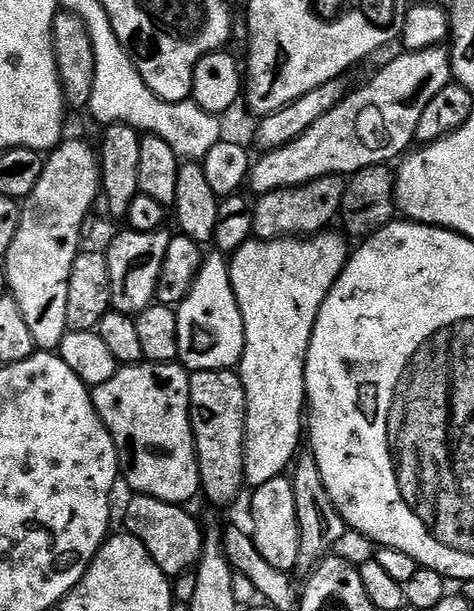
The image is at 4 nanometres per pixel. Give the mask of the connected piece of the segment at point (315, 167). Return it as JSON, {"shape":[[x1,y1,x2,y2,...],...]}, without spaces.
{"shape":[[437,46,417,52,401,51,399,55,385,68,378,69,369,84,364,84,361,88,359,85,349,92,345,100,334,106,334,110,330,110,330,114,322,114,322,118,318,118,318,122,314,122,310,130,294,138,294,142,272,152,264,152,260,157,257,155,252,161,252,169,249,170,246,181,246,188,253,192,253,197,259,198,283,188,297,188,327,176,347,178,375,164,391,165,399,161,413,147,418,122,422,119,426,106,430,106,434,94,442,94,446,85,453,83,452,53,447,47]]}

